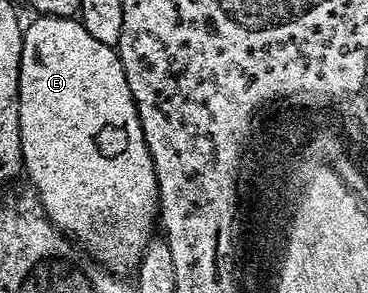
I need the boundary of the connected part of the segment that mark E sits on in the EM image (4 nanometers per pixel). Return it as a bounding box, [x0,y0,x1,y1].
[18,16,160,275]

